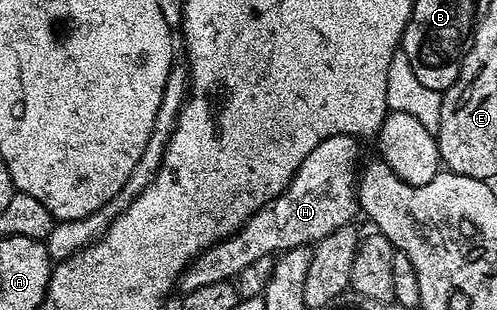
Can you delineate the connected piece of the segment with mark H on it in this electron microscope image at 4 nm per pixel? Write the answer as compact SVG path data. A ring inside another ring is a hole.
M333 135L320 141L320 145L316 145L316 149L312 149L312 153L308 153L308 157L304 157L300 169L281 193L267 201L241 229L229 235L227 239L221 239L219 243L214 243L191 261L189 267L182 272L181 290L187 292L192 289L200 289L200 285L213 285L215 281L233 280L245 267L252 265L252 261L257 261L259 257L277 256L288 249L317 245L324 237L328 237L328 233L353 224L355 222L354 214L357 216L360 211L358 143L359 140L352 135Z

